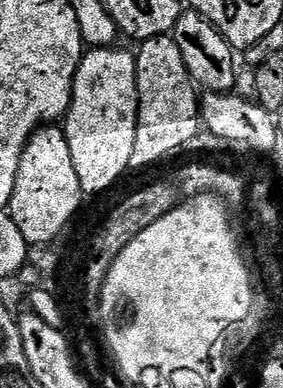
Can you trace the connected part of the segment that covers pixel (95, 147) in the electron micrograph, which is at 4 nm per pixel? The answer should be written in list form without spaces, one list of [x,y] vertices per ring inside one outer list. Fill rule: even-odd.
[[[92,48],[84,55],[84,59],[78,64],[78,72],[74,76],[72,85],[72,103],[68,113],[62,122],[62,129],[66,140],[70,144],[70,160],[74,160],[74,172],[78,174],[78,184],[84,189],[85,195],[104,194],[124,173],[129,173],[130,156],[134,152],[134,132],[136,131],[136,117],[140,101],[138,100],[138,88],[136,87],[136,55],[130,49],[120,50],[121,48]]]

